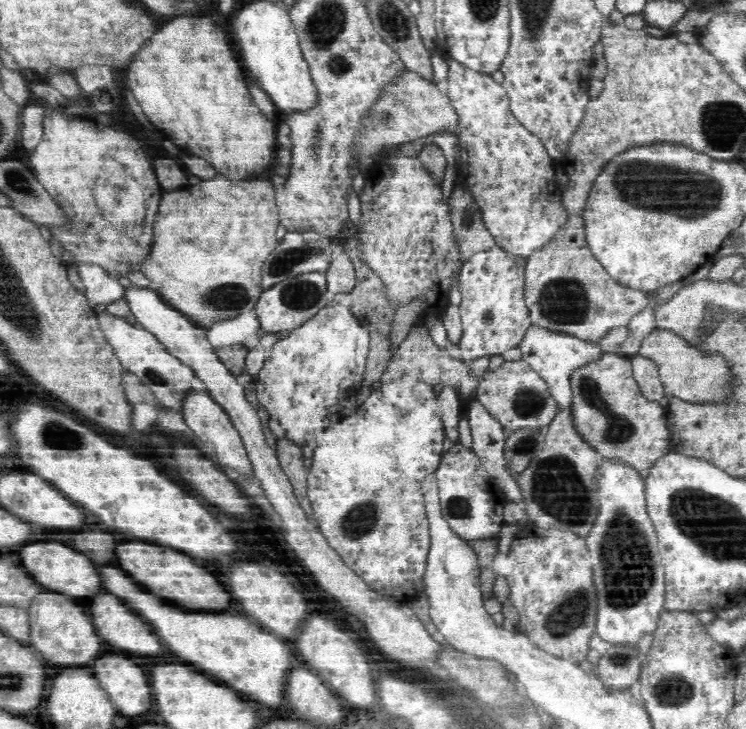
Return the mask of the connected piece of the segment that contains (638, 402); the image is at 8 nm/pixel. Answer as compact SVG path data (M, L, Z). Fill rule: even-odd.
M606 354L600 362L580 368L572 376L572 392L574 398L571 406L575 408L576 427L579 428L584 440L597 450L599 457L620 456L626 463L632 464L640 471L652 468L667 454L665 450L670 444L670 438L666 428L666 409L648 402L641 395L629 358Z

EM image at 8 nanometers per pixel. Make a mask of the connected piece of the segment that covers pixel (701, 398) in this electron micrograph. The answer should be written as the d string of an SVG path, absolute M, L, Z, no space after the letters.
M656 329L649 332L639 346L637 356L649 360L657 366L659 379L662 381L666 394L680 400L700 403L720 399L725 395L724 386L728 374L719 356L701 356L693 348L689 348L671 332Z

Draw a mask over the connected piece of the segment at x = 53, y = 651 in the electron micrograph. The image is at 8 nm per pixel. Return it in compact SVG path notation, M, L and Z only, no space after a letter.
M40 594L33 600L28 607L30 614L30 622L36 622L36 614L40 612L48 612L48 606L54 604L54 648L35 648L46 660L50 660L52 664L88 664L90 660L94 660L100 652L102 652L103 638L98 635L96 628L94 628L94 621L80 606L74 604L74 600L70 600L68 596L62 594Z

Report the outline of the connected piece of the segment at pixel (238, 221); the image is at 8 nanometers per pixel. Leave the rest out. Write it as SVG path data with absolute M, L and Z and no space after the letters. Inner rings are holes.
M222 178L200 182L194 192L164 192L155 216L153 243L147 255L140 260L138 270L156 288L160 288L158 292L164 301L172 304L184 316L190 316L194 322L214 324L254 312L259 296L265 290L261 283L262 266L274 248L279 246L276 240L279 212L274 200L276 196L268 182L230 186Z

